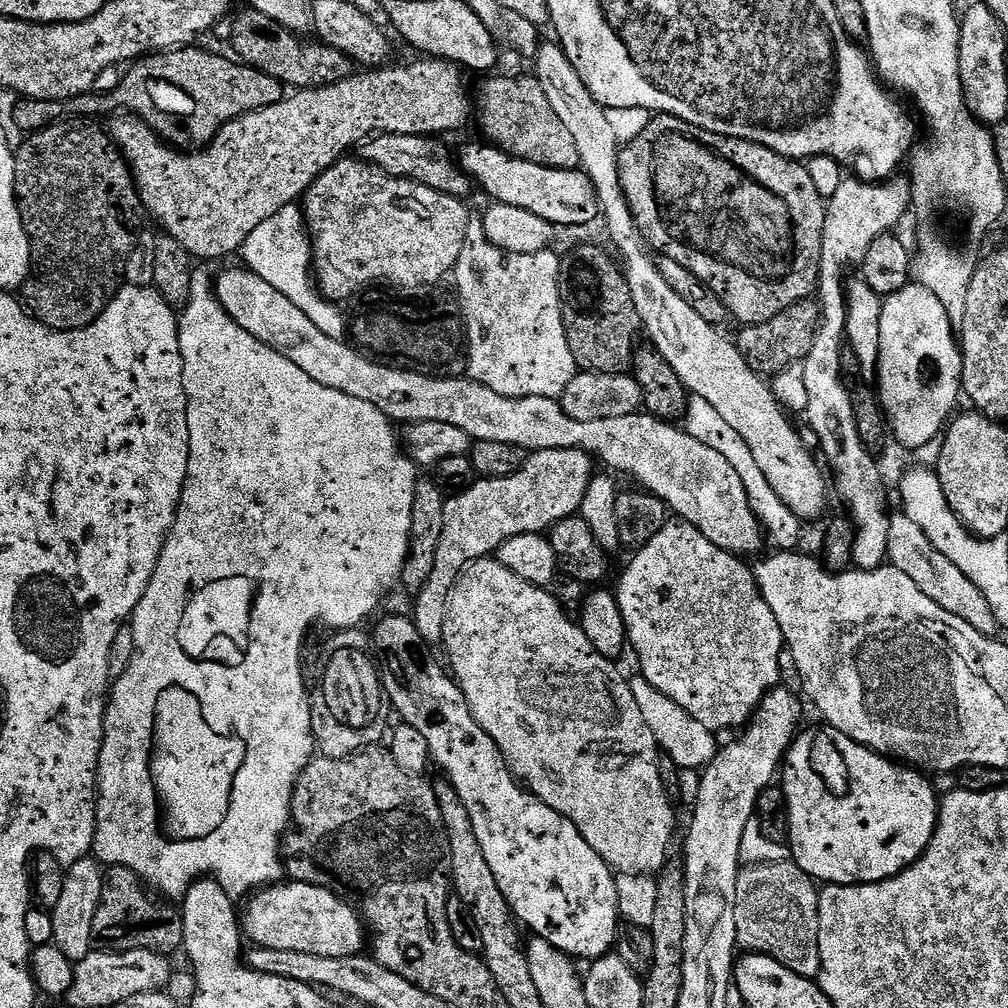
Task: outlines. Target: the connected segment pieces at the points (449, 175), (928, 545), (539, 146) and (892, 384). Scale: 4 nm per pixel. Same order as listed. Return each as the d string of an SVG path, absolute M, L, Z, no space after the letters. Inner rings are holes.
M377 134L367 140L364 141L363 144L359 145L358 148L358 156L363 163L373 165L377 168L382 169L383 172L387 172L390 176L398 176L402 180L416 180L420 184L425 184L426 186L430 186L434 190L438 190L439 192L444 192L448 196L458 196L461 198L467 197L468 192L468 184L470 188L470 180L469 177L465 176L463 171L458 167L457 161L455 159L452 160L448 157L448 152L446 149L443 148L442 145L439 144L439 139L433 138L431 136L403 136L402 134Z
M903 519L903 527L894 533L894 544L895 547L890 552L891 559L896 562L904 562L900 560L908 559L908 564L903 565L904 573L914 578L916 585L931 600L938 602L938 606L950 610L950 614L958 614L962 622L970 622L970 626L974 626L974 630L978 630L983 636L997 635L996 612L990 606L990 602L986 602L982 590L978 590L978 586L974 586L972 579L962 570L958 570L958 566L954 566L954 562L946 558L946 554L938 551L934 542L930 542L930 538L920 531L912 520ZM897 546L900 548L896 548Z
M496 76L488 80L480 88L480 124L484 127L485 141L491 142L511 156L517 156L523 160L529 160L535 164L541 164L547 168L576 168L580 163L578 149L574 146L574 139L571 137L557 114L551 109L542 86L535 78L529 80L515 80L512 76Z
M909 286L898 290L894 295L883 301L880 314L880 388L878 392L888 401L883 401L882 407L886 413L894 440L909 450L924 450L926 442L935 435L943 433L948 411L956 404L956 399L962 396L962 377L964 375L964 353L958 343L957 333L948 317L946 308L938 300L937 295L921 287L915 292L915 287Z

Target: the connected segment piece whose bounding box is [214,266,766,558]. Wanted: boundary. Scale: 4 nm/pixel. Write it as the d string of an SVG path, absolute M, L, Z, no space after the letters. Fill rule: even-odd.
M247 267L232 268L224 272L216 280L216 292L214 299L224 307L226 314L246 334L250 334L275 352L280 352L294 366L298 366L314 382L322 386L330 386L334 390L342 390L342 394L350 394L354 398L362 398L362 402L370 402L378 406L388 416L389 420L399 422L404 420L405 425L417 424L418 422L446 422L450 426L458 426L473 441L485 440L486 442L506 442L510 446L518 446L529 453L541 452L542 450L554 450L555 448L577 448L588 453L589 456L600 460L605 464L605 469L613 473L625 472L637 480L641 489L647 490L663 500L669 509L672 508L677 517L685 520L714 546L718 546L723 552L735 554L740 558L748 558L751 552L756 552L766 544L766 536L762 531L762 525L756 519L755 514L748 502L746 490L735 473L734 468L726 462L726 458L696 441L692 436L679 428L672 422L656 419L651 414L635 412L622 418L594 418L593 420L575 420L564 412L559 399L551 400L545 396L523 396L522 398L510 398L502 394L494 394L486 386L482 386L477 380L463 378L433 378L423 376L417 372L407 372L401 368L392 368L389 364L379 363L357 350L351 343L343 339L328 337L318 329L317 326L298 310L284 294L264 282L258 274L251 272Z

